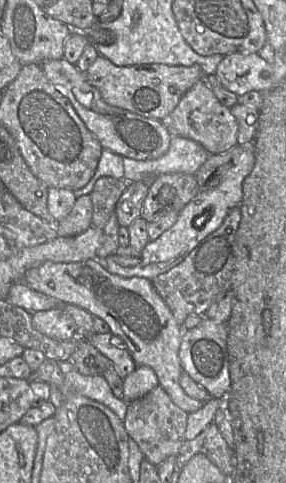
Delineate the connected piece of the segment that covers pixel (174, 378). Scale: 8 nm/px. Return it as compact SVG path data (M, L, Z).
M88 259L71 263L46 261L26 270L22 281L35 291L57 298L63 303L76 305L94 317L105 320L110 332L122 339L137 366L148 366L154 370L159 385L179 408L192 413L202 407L204 402L188 396L180 385L183 368L179 348L184 329L178 324L151 280L112 274L97 259Z

